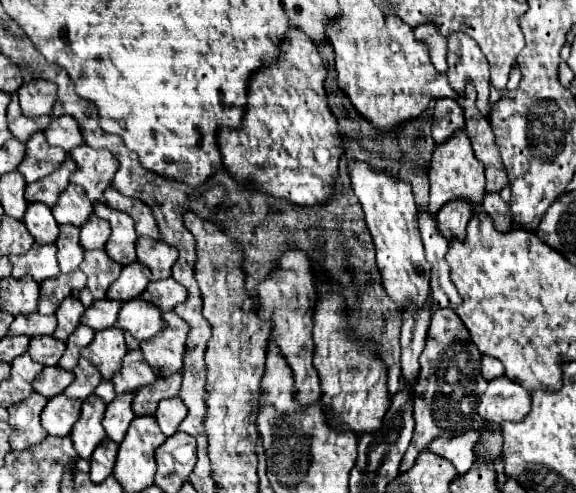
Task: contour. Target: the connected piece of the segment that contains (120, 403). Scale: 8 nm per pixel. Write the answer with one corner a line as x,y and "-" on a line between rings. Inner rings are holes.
122,393
122,395
116,395
116,399
110,401
106,407
102,427
106,429
106,435
116,443
120,443
124,439
124,433
126,433
130,421
134,419
132,399
134,399
134,393

